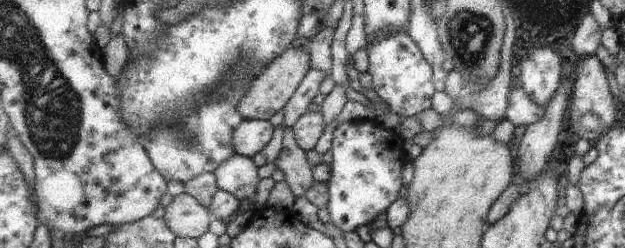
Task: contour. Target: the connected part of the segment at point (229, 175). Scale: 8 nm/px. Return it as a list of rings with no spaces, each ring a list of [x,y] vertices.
[[[235,154],[223,167],[215,173],[218,179],[218,189],[226,191],[243,201],[248,199],[253,211],[268,209],[269,205],[254,205],[259,185],[258,165],[252,158]]]

